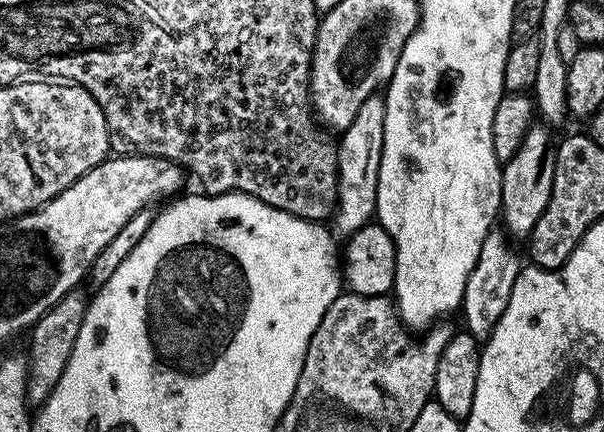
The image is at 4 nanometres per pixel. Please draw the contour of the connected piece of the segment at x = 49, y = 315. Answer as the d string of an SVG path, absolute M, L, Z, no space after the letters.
M80 291L67 293L50 311L46 311L36 324L31 326L32 346L26 352L28 363L28 399L33 406L39 407L58 387L58 379L62 379L62 371L66 371L66 363L70 363L70 351L74 351L74 343L78 339L78 331L82 331L82 319L88 310L86 297Z

